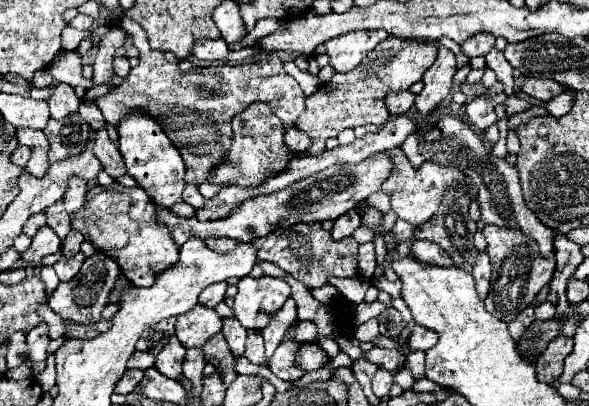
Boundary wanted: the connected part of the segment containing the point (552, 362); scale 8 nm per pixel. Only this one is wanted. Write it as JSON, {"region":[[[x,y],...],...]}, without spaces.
{"region":[[[557,337],[545,349],[545,353],[537,359],[537,377],[543,383],[553,383],[557,375],[563,371],[563,361],[573,349],[573,339]]]}

